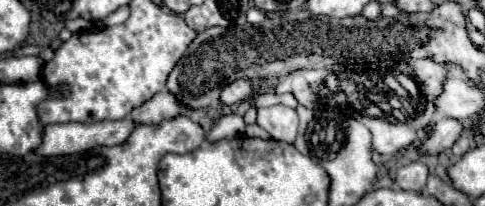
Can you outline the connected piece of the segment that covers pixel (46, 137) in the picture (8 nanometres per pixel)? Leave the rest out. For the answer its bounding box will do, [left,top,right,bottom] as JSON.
[35,119,135,157]

